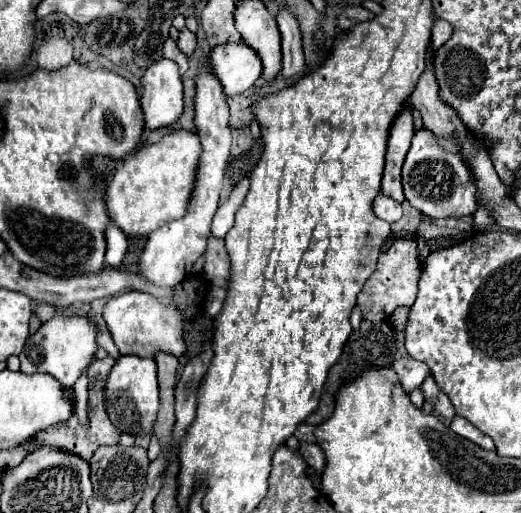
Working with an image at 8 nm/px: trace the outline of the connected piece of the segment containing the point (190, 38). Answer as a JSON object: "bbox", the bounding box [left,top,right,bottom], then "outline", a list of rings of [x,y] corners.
{"bbox":[176,27,196,55],"outline":[[[186,27],[180,29],[180,35],[178,35],[178,41],[176,41],[178,49],[184,53],[184,55],[192,55],[194,47],[196,47],[196,35],[190,33]]]}

